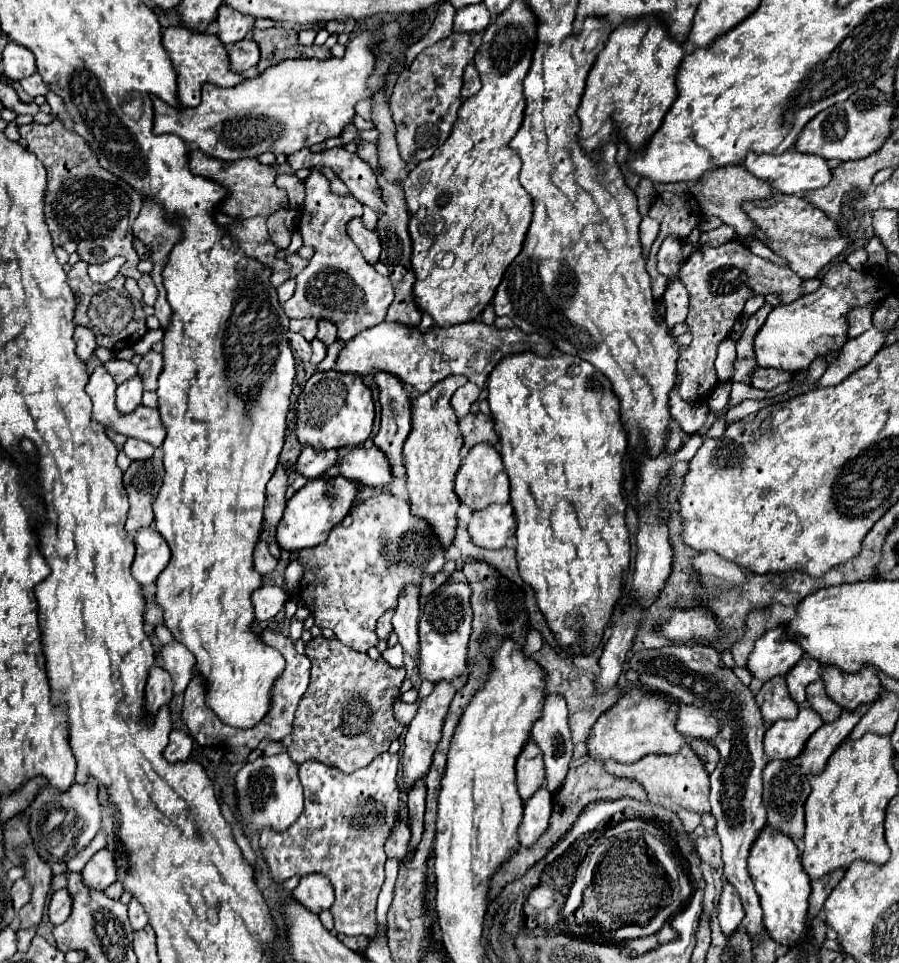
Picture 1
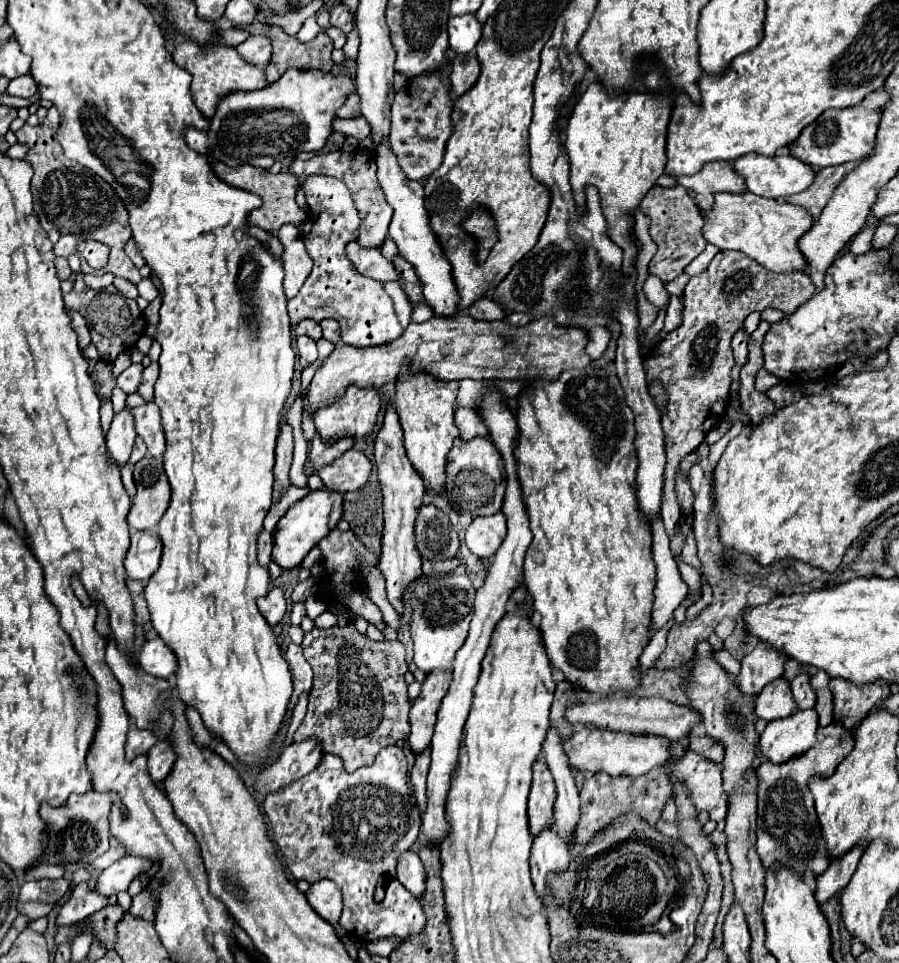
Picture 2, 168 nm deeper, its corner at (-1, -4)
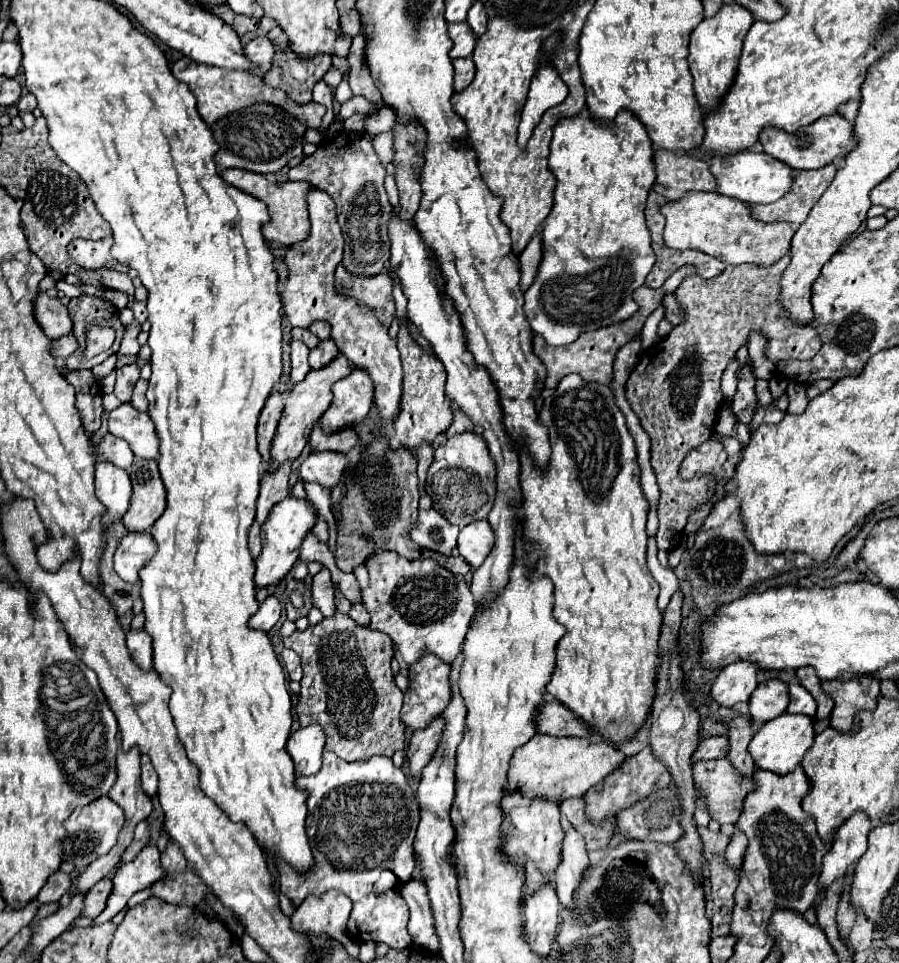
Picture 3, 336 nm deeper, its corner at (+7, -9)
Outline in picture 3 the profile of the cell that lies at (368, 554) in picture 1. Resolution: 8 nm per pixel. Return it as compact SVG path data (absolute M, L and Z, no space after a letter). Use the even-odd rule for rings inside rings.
M420 510L418 522L410 532L410 538L422 548L450 554L456 548L459 532L458 526L446 522L446 518L442 518L436 510Z

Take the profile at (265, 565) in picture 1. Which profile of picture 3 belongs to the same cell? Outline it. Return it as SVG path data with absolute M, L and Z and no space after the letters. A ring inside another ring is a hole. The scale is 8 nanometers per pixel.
M254 522L252 526L250 526L250 554L252 554L252 558L258 558L258 554L260 554L260 524L258 522Z

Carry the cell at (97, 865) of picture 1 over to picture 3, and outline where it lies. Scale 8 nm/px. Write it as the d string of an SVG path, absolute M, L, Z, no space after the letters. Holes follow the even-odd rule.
M146 846L144 850L140 850L132 862L122 864L112 876L114 890L108 898L104 912L94 920L94 924L112 920L126 906L132 894L150 888L164 876L166 870L160 866L160 850L156 846Z

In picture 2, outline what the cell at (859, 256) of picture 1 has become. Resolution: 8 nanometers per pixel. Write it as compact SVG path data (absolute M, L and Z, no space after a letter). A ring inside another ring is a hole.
M878 221L872 225L872 227L868 227L868 229L864 229L862 233L858 233L856 237L854 237L854 241L850 243L850 251L854 253L854 255L864 255L864 253L868 253L870 249L872 249L872 233L874 233L874 229L878 227Z

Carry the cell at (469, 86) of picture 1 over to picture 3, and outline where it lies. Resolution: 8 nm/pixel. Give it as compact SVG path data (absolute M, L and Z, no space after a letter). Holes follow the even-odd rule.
M460 58L460 60L454 60L454 88L456 92L460 92L462 88L466 88L472 80L474 80L474 74L476 74L476 66L472 62L472 58Z

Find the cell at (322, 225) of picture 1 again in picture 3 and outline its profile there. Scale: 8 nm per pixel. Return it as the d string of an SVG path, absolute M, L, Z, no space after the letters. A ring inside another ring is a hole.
M312 190L308 194L308 212L312 222L310 238L288 247L284 257L289 277L280 290L281 312L292 326L300 326L300 328L308 328L314 320L326 320L332 326L332 336L340 348L340 354L344 354L354 366L364 368L374 380L374 406L380 418L386 422L394 422L394 418L400 414L400 398L402 398L402 364L400 364L396 340L388 336L386 326L378 326L378 322L374 322L370 314L362 314L362 310L358 310L358 302L350 302L350 298L340 298L340 294L336 294L334 290L334 270L342 262L342 248L344 248L344 236L334 214L334 200L322 190Z

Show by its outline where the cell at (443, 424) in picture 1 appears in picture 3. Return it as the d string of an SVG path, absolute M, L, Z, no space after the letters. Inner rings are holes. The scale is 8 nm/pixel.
M400 318L400 330L398 330L398 350L400 360L404 366L404 392L402 392L402 410L398 418L394 420L394 432L392 432L392 446L394 448L410 448L416 450L424 440L434 442L440 432L444 432L452 422L452 408L450 398L446 396L444 384L446 384L446 372L442 362L438 358L424 350L410 334L408 330L408 318Z

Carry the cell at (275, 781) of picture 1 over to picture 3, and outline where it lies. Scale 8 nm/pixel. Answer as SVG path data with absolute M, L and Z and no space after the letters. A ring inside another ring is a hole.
M310 724L306 728L298 728L288 738L286 750L296 764L296 772L302 776L316 774L322 766L322 750L326 736L318 724Z

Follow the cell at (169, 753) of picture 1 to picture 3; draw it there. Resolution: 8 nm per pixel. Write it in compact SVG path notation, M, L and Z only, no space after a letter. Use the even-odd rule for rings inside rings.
M144 754L140 760L140 768L142 768L142 788L148 796L154 796L158 792L158 774L156 774L150 758L146 758Z

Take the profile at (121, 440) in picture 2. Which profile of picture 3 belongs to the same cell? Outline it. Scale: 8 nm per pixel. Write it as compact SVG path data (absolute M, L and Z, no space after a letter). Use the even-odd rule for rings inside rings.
M100 462L96 466L96 498L104 504L106 512L102 514L102 524L110 528L120 522L130 508L132 484L126 470L120 470L112 464Z

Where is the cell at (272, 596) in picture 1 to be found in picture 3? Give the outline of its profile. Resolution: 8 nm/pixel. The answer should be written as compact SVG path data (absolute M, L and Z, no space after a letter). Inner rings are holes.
M268 596L268 598L260 604L258 612L250 618L248 626L254 628L254 630L264 630L264 632L268 632L268 630L280 620L280 614L282 614L282 604L278 602L278 598Z

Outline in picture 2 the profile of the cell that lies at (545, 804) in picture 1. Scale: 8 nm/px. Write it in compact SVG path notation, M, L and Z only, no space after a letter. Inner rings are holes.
M550 825L542 829L532 843L530 849L530 871L532 881L536 887L536 893L542 897L546 889L546 875L550 871L562 871L570 863L570 853L566 849L566 843L556 833L556 829Z

